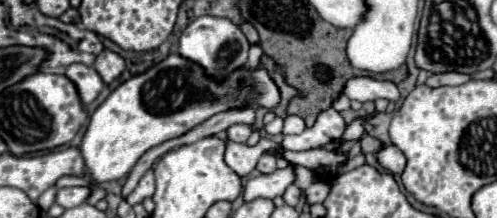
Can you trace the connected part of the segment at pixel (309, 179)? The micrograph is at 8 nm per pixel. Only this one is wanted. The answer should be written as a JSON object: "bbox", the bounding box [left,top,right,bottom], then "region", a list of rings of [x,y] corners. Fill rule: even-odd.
{"bbox":[294,165,314,189],"region":[[[294,165],[294,175],[296,175],[296,187],[306,189],[314,183],[314,173],[302,165]]]}

